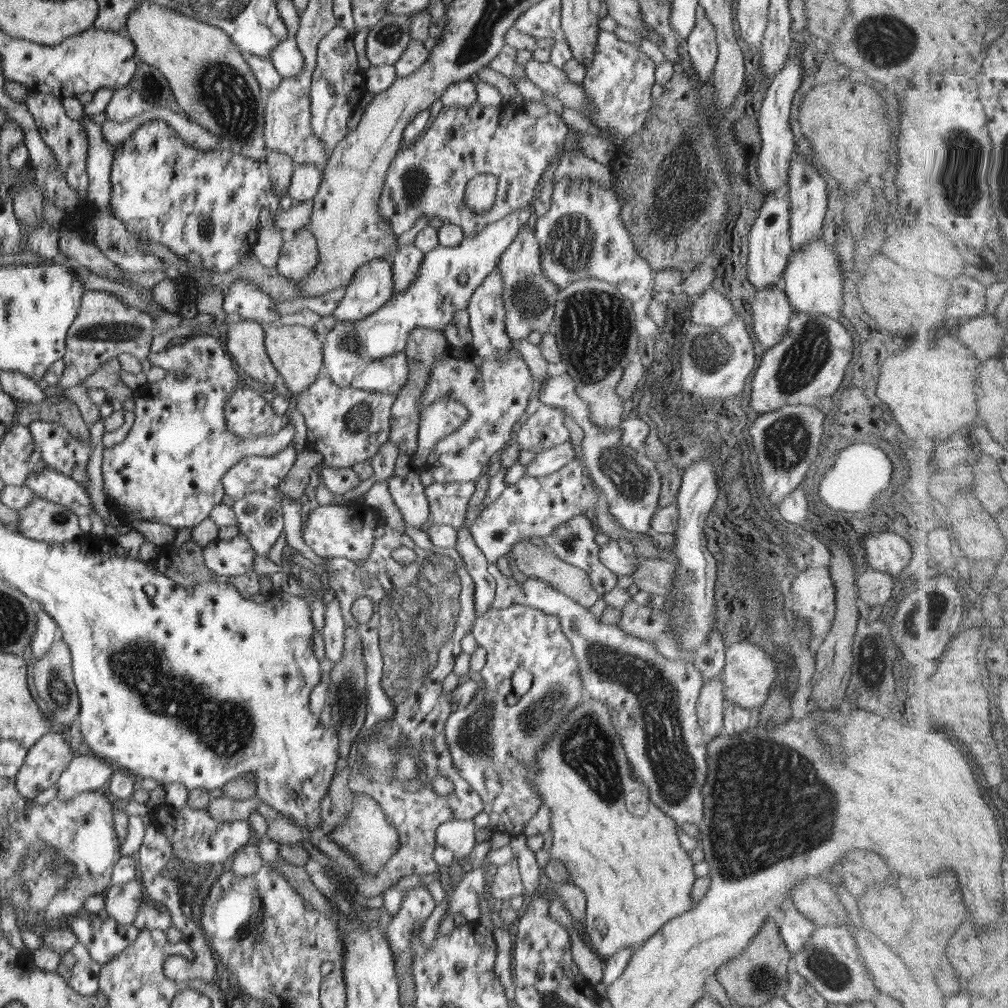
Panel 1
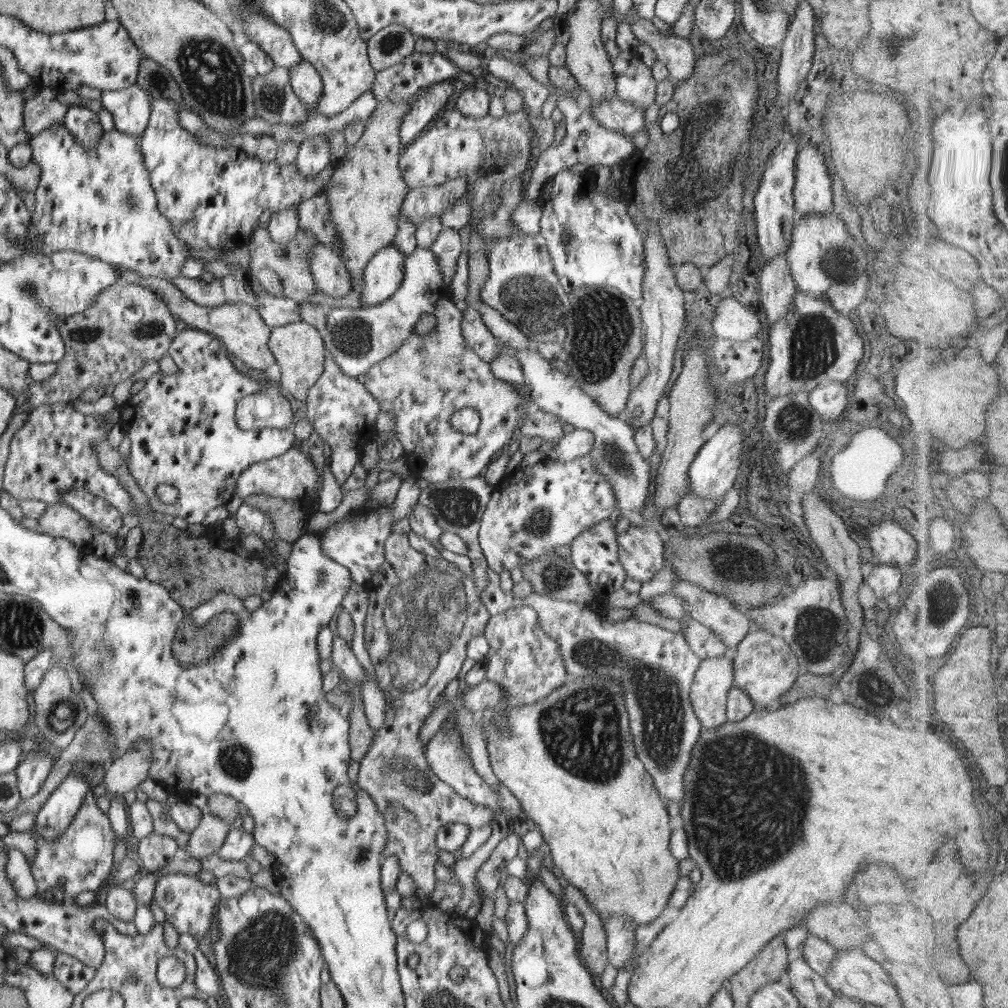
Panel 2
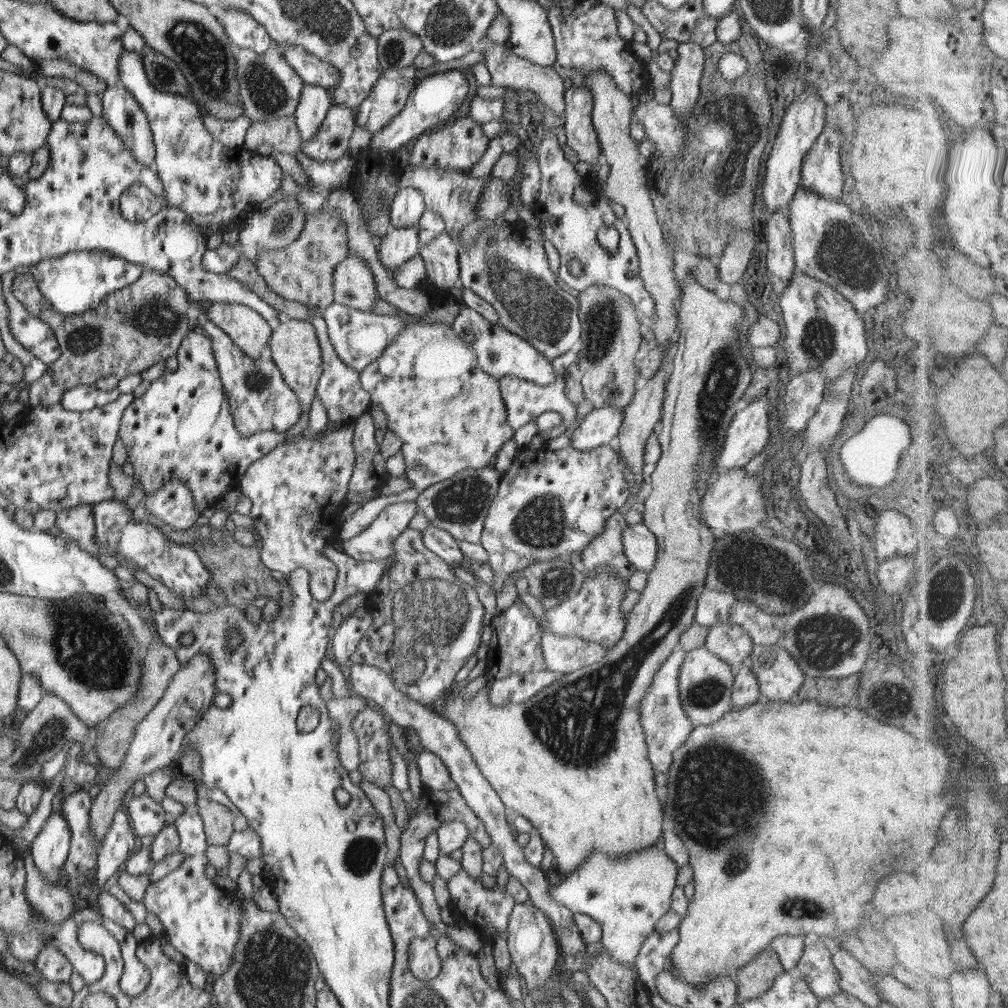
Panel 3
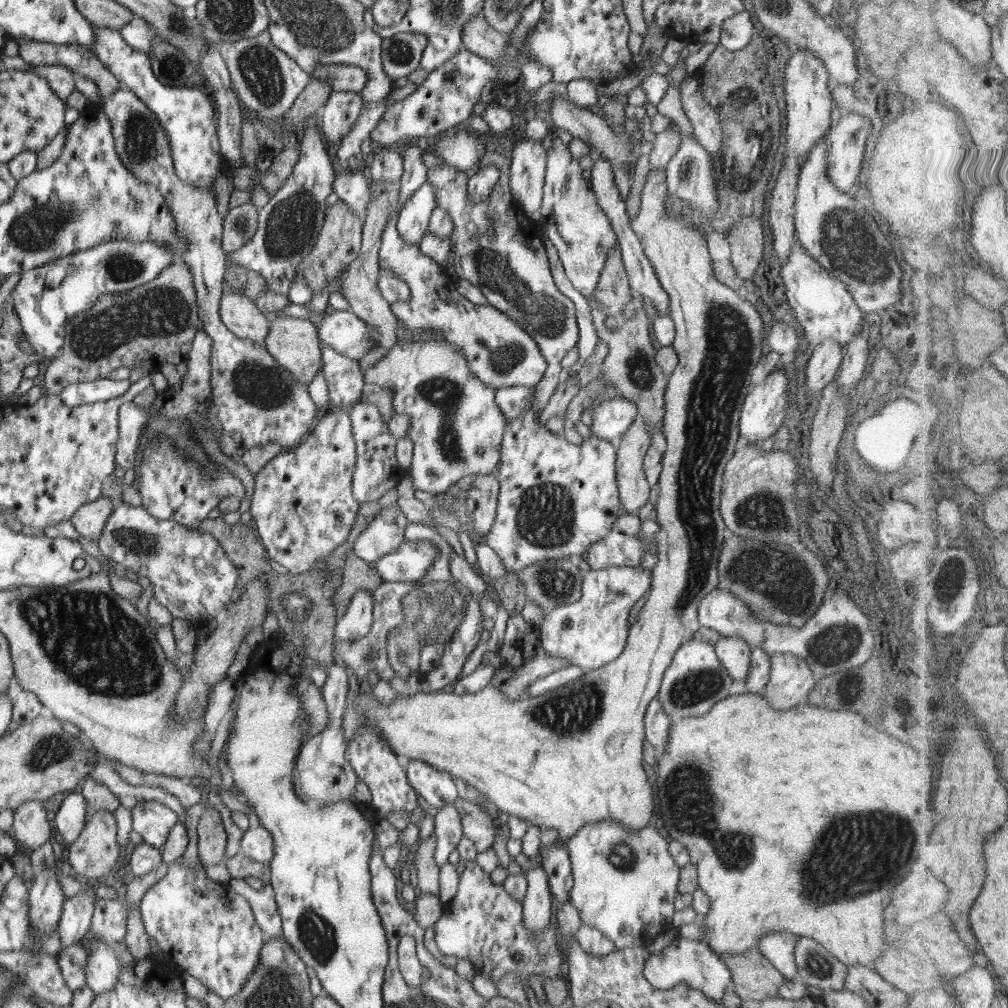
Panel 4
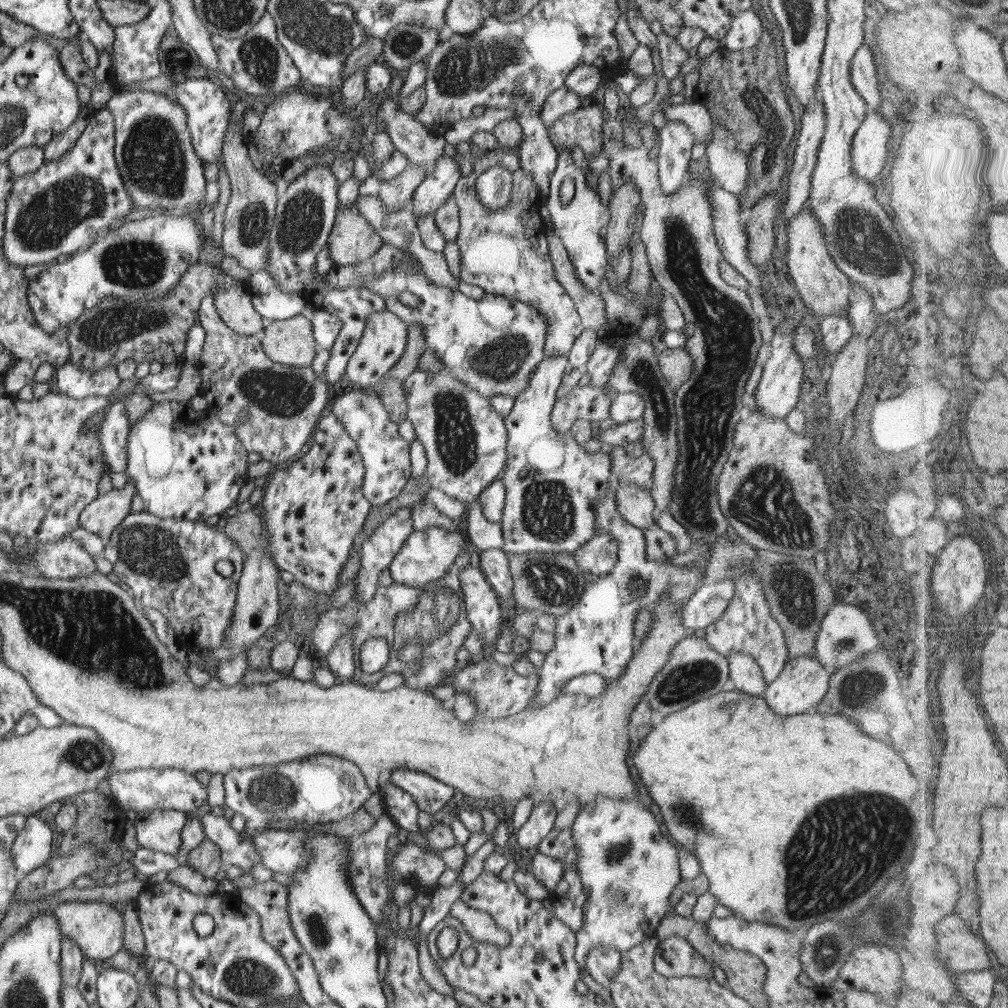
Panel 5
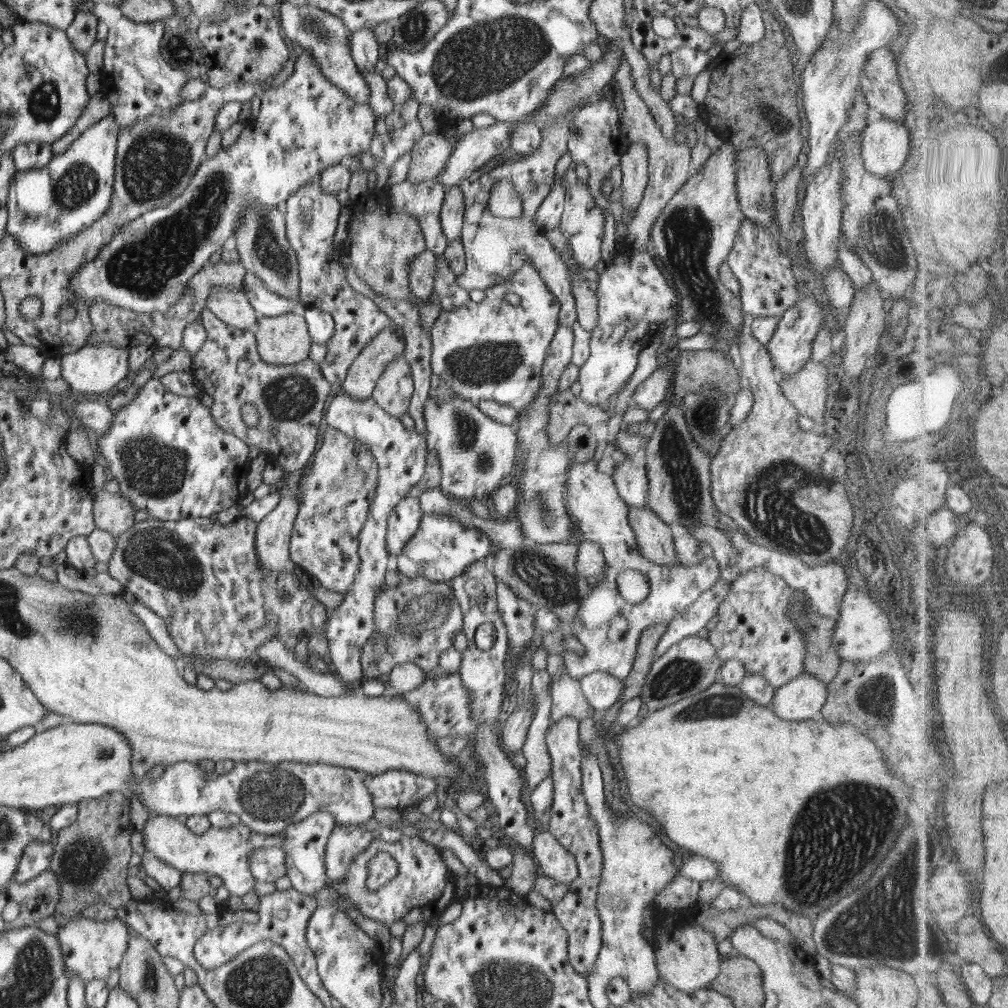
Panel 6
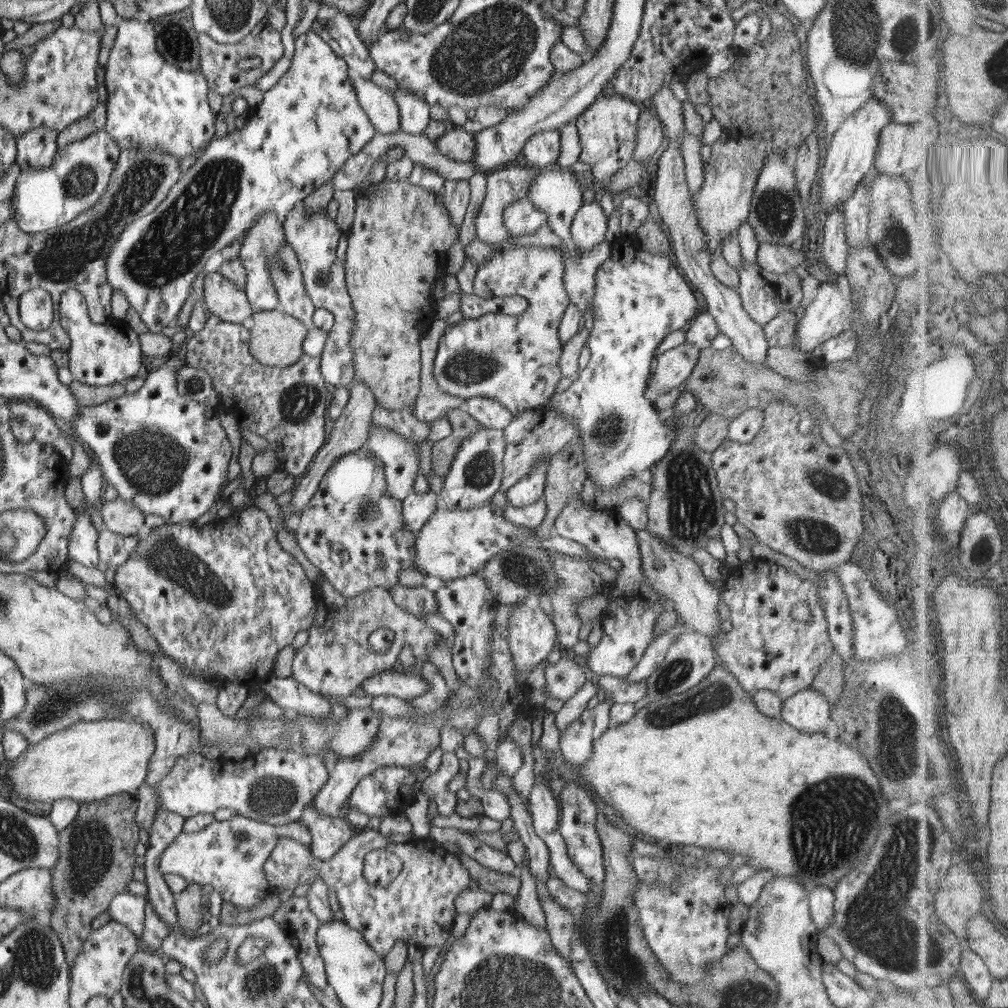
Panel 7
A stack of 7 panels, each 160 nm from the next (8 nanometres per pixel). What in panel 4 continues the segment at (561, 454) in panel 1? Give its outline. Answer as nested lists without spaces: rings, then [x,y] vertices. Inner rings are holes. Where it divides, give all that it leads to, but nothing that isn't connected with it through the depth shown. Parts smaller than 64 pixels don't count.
[[[612,397],[600,401],[590,413],[591,429],[595,438],[617,442],[634,422],[637,405],[624,397]]]

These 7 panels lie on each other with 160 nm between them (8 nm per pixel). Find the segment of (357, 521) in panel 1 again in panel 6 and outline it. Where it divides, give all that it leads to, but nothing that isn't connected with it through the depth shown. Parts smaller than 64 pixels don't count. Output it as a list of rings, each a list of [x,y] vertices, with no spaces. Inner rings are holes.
[[[404,497],[395,507],[387,523],[386,552],[390,558],[402,553],[404,546],[420,527],[423,513],[418,497]]]

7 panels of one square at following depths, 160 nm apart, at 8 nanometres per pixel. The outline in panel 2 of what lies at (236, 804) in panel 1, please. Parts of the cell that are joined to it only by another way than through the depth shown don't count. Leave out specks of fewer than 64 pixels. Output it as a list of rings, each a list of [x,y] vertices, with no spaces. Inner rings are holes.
[[[211,812],[203,814],[200,824],[193,830],[187,841],[185,851],[190,860],[201,859],[216,854],[222,848],[226,835],[234,824],[224,822],[221,818],[214,816]]]

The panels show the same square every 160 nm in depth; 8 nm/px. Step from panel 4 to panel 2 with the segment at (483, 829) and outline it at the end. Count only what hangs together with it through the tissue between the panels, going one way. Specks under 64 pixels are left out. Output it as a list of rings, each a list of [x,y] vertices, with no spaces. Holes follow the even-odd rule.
[[[391,534],[386,540],[384,550],[384,563],[364,585],[370,598],[364,638],[365,648],[376,671],[378,686],[391,698],[386,698],[386,722],[380,731],[373,733],[370,750],[360,762],[358,779],[338,787],[336,799],[332,804],[334,812],[340,819],[351,819],[351,816],[358,812],[356,791],[362,789],[368,793],[373,798],[372,802],[375,802],[376,810],[385,818],[388,831],[382,860],[387,856],[396,855],[401,871],[409,874],[428,898],[436,888],[437,830],[448,823],[462,823],[471,828],[486,826],[493,820],[493,814],[488,808],[464,798],[431,771],[424,756],[425,747],[420,747],[417,738],[422,724],[436,708],[435,705],[444,688],[458,677],[467,659],[467,644],[473,638],[484,635],[485,626],[491,616],[479,598],[475,582],[460,572],[456,564],[414,550],[406,534]]]

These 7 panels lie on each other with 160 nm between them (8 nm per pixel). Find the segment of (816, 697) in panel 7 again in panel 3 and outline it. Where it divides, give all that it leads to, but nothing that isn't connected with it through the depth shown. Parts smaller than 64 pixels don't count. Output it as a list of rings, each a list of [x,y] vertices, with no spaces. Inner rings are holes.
[[[755,641],[747,663],[758,680],[760,692],[770,701],[795,701],[800,686],[809,680],[801,672],[797,660],[776,644]]]

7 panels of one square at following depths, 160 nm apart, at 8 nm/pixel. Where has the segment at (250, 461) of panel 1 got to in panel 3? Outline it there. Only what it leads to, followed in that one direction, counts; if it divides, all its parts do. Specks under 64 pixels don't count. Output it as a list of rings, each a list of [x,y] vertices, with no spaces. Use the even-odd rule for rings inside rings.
[[[354,422],[328,425],[321,435],[292,437],[288,442],[280,443],[266,456],[248,465],[238,482],[241,492],[249,497],[251,510],[249,518],[254,521],[254,530],[262,540],[261,562],[270,570],[291,575],[298,568],[306,568],[310,574],[310,592],[318,601],[330,598],[336,585],[336,566],[321,554],[324,547],[334,544],[336,532],[341,522],[345,496],[355,467],[353,449]]]

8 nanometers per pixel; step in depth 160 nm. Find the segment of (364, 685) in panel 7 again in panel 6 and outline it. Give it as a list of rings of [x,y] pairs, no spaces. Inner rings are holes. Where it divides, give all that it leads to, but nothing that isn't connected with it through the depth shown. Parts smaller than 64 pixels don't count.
[[[459,673],[450,675],[428,675],[424,682],[417,686],[414,690],[403,692],[400,695],[404,702],[413,706],[419,712],[423,722],[427,724],[426,733],[430,741],[436,741],[438,738],[450,735],[472,734],[475,728],[479,726],[479,722],[471,716],[471,694],[469,690],[461,684]]]

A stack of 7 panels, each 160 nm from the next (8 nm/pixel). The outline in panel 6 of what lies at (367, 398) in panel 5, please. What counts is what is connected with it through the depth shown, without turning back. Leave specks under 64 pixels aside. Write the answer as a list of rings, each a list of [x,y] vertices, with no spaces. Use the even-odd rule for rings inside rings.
[[[338,389],[326,414],[325,424],[337,428],[346,436],[364,443],[372,453],[378,465],[378,486],[372,499],[366,523],[359,535],[358,555],[360,568],[354,585],[345,594],[343,601],[328,615],[325,635],[330,649],[330,662],[335,675],[342,682],[350,684],[355,680],[363,680],[360,662],[362,648],[371,638],[375,630],[374,607],[376,595],[384,584],[387,563],[390,560],[386,552],[386,530],[394,507],[418,484],[424,474],[428,453],[427,437],[417,431],[409,431],[401,419],[393,417],[376,404],[373,396],[364,400],[354,400],[348,393]]]

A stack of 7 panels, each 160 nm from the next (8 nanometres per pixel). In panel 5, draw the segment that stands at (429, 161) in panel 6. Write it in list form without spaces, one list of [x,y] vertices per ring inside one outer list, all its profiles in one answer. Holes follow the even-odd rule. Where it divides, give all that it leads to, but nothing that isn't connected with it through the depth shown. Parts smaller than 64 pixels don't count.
[[[409,164],[398,177],[390,181],[382,181],[374,175],[370,176],[360,186],[359,194],[374,194],[389,208],[390,212],[408,207],[414,191],[426,179],[426,170]]]

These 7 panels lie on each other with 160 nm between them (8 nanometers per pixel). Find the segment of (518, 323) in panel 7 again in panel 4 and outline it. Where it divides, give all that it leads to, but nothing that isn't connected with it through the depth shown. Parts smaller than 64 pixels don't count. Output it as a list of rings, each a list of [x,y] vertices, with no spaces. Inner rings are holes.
[[[400,205],[395,208],[395,213],[389,218],[381,234],[379,250],[379,268],[393,272],[408,285],[411,292],[408,300],[391,305],[396,319],[401,320],[411,332],[440,330],[445,340],[463,352],[471,371],[486,386],[493,386],[495,389],[536,386],[547,369],[547,360],[535,338],[490,303],[479,305],[464,298],[457,291],[456,279],[448,276],[433,258],[424,254],[418,244],[407,243],[399,233],[396,228],[399,210]]]

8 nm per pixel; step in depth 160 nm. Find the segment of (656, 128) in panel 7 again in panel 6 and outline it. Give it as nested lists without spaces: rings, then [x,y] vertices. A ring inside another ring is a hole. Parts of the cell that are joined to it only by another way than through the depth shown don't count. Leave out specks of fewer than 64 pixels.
[[[628,142],[621,155],[622,204],[624,208],[637,208],[648,183],[648,149],[641,142]]]

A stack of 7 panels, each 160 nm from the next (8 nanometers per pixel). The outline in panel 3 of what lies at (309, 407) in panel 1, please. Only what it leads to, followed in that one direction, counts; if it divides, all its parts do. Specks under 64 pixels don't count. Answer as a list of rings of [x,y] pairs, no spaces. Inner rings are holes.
[[[310,306],[309,320],[315,326],[316,335],[321,348],[322,374],[317,384],[316,397],[324,403],[329,418],[329,426],[354,422],[362,413],[369,411],[371,396],[362,388],[359,372],[342,362],[329,340],[327,324],[320,307]]]

